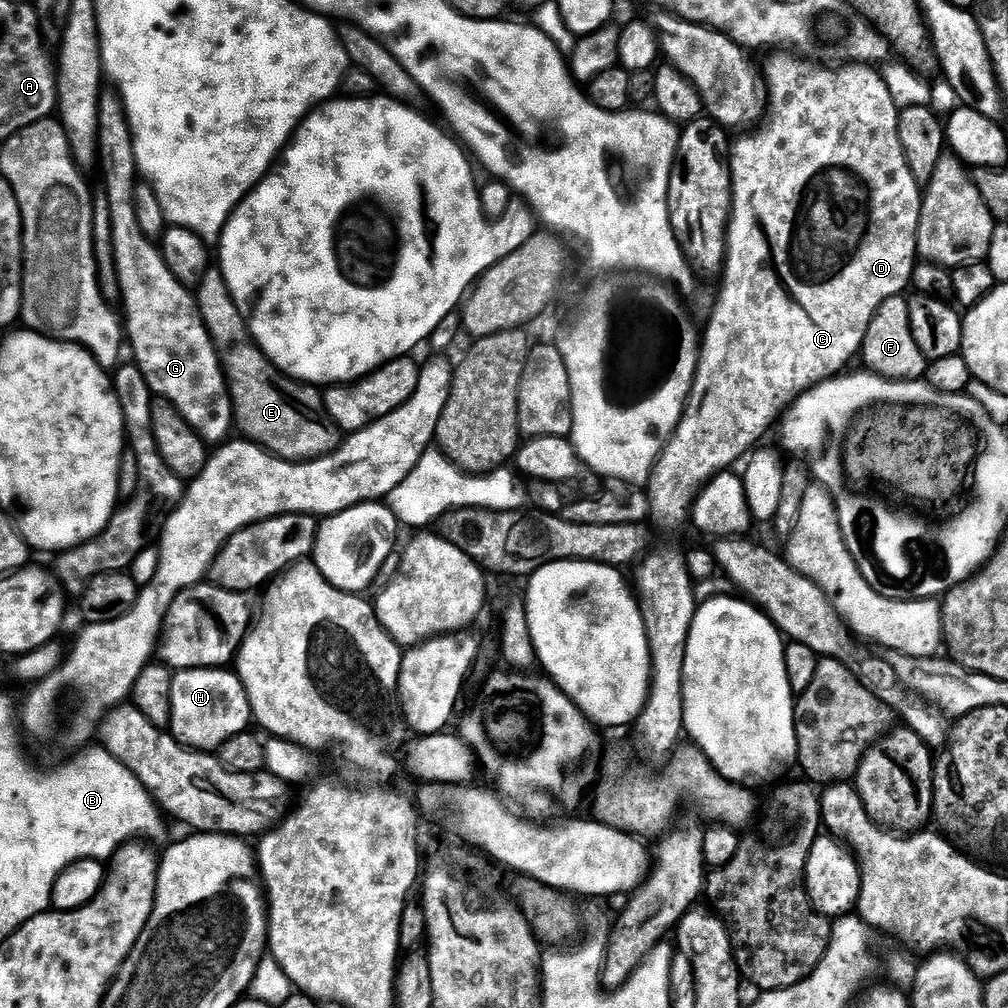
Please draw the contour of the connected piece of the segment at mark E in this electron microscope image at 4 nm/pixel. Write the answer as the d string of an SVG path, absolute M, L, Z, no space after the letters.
M209 267L199 278L194 295L204 324L222 353L234 399L234 420L244 431L241 433L274 455L292 461L308 461L336 451L342 443L342 433L328 417L321 389L317 385L294 380L280 371L252 339L245 313L234 302L230 286L219 267Z

